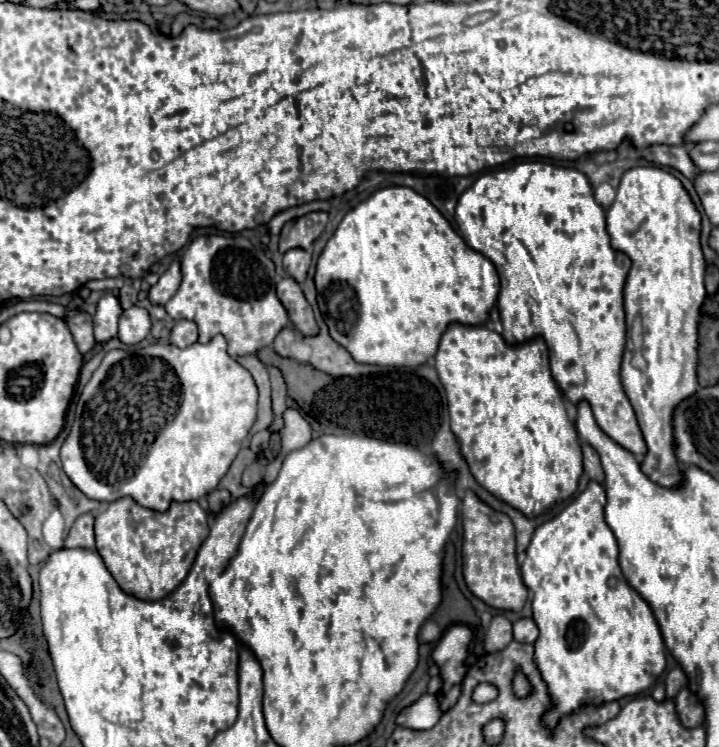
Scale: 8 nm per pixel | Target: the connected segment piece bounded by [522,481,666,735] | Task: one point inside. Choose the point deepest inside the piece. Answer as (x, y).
(599, 641)

